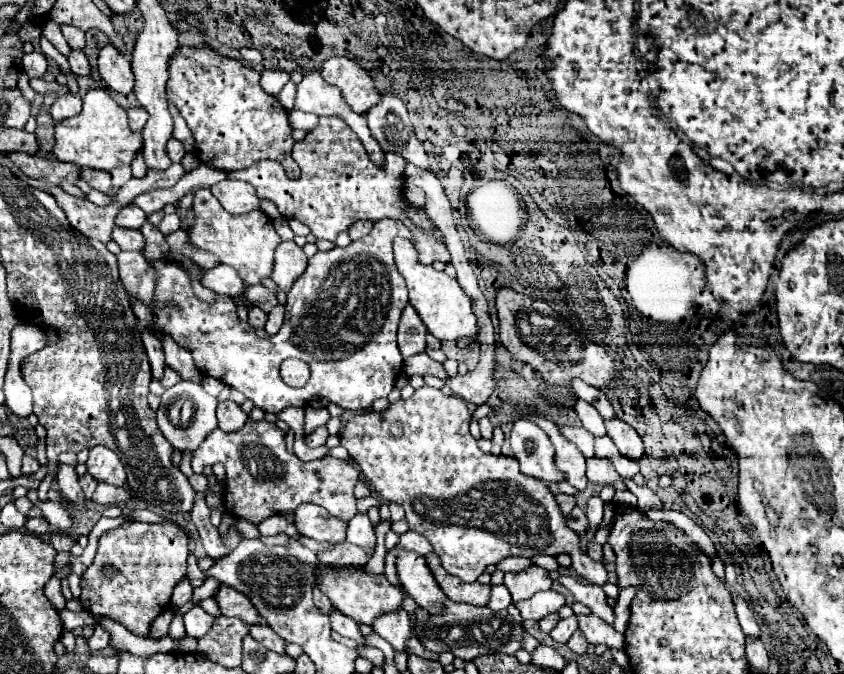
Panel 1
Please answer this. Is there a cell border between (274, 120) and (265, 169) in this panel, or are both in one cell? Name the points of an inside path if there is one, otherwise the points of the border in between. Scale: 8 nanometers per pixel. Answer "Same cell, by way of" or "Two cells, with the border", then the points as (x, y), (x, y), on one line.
Two cells, with the border (227, 173), (249, 168), (260, 160), (275, 160), (284, 167), (290, 178), (299, 178), (301, 174), (300, 167), (292, 158), (295, 142)

